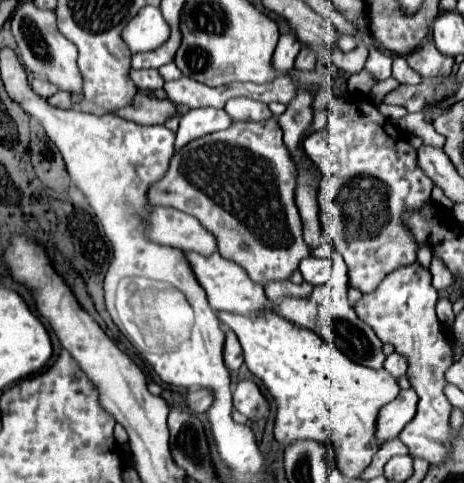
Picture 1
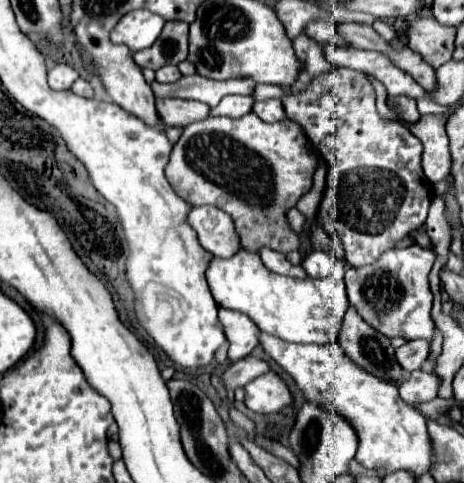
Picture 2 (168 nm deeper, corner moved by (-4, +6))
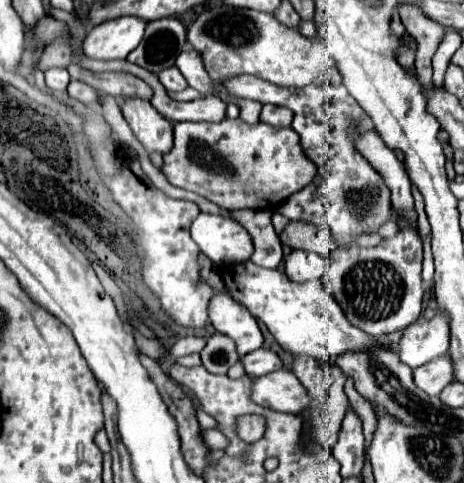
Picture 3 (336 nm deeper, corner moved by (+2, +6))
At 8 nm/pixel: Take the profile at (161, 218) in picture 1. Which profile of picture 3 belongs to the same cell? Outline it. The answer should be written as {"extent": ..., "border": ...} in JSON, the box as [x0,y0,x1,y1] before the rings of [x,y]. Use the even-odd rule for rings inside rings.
{"extent":[190,212,252,266],"border":[[[200,212],[190,234],[198,248],[218,266],[242,262],[252,256],[250,234],[230,218]]]}

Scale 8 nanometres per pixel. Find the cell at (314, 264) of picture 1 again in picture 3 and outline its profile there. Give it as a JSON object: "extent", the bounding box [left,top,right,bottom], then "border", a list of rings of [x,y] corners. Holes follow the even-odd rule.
{"extent":[284,250,326,282],"border":[[[292,250],[284,258],[284,272],[288,274],[288,278],[292,278],[292,282],[320,280],[326,274],[326,268],[326,258],[304,250]]]}

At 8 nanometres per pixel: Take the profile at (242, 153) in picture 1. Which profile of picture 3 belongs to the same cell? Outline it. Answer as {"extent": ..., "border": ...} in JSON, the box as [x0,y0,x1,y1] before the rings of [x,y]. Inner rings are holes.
{"extent":[164,118,316,210],"border":[[[226,118],[226,120],[222,120],[222,122],[176,122],[176,124],[174,124],[174,148],[172,148],[170,154],[164,156],[164,176],[168,178],[170,184],[174,184],[174,186],[178,186],[178,188],[184,188],[184,190],[190,190],[190,192],[196,192],[196,194],[200,194],[202,198],[210,200],[212,204],[216,204],[216,206],[228,206],[230,210],[234,210],[234,208],[254,208],[254,210],[260,208],[260,206],[254,204],[254,202],[262,202],[262,208],[264,208],[264,206],[270,206],[272,202],[284,202],[284,198],[292,196],[294,192],[298,192],[298,190],[302,190],[306,184],[310,184],[312,178],[314,178],[314,174],[316,174],[316,166],[314,166],[312,162],[308,162],[308,158],[304,156],[304,152],[302,152],[302,148],[300,148],[300,138],[298,138],[298,134],[296,134],[292,128],[274,128],[274,126],[268,126],[268,124],[250,126],[250,124],[242,122],[240,118],[236,118],[236,120]]]}

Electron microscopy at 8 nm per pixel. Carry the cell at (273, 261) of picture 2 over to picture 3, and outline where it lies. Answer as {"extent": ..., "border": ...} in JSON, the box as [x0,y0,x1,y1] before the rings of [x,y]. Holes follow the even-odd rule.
{"extent":[228,210,284,268],"border":[[[228,210],[228,212],[230,218],[242,224],[254,240],[254,254],[250,260],[256,266],[276,268],[282,262],[284,252],[280,238],[272,226],[272,212],[270,210]]]}

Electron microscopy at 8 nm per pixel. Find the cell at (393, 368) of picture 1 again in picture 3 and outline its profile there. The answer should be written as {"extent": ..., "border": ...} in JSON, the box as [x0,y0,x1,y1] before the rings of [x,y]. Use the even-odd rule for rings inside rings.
{"extent":[400,308,448,368],"border":[[[436,308],[432,320],[418,320],[404,330],[400,340],[400,360],[418,368],[448,352],[448,314]]]}

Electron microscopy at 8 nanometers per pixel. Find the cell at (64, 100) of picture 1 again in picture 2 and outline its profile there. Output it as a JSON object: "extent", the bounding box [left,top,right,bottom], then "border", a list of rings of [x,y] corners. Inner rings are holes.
{"extent":[70,78,94,98],"border":[[[78,78],[74,84],[72,84],[72,88],[70,88],[74,94],[78,94],[78,96],[84,96],[84,98],[94,98],[94,88],[92,88],[92,84],[90,82],[86,82],[86,80],[82,80],[82,78]]]}

